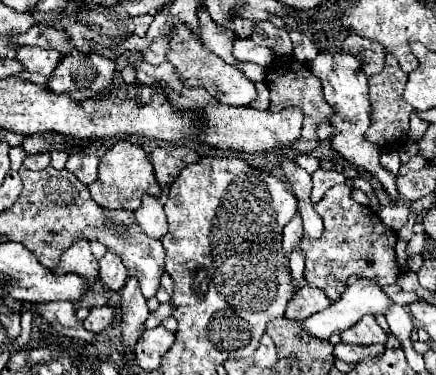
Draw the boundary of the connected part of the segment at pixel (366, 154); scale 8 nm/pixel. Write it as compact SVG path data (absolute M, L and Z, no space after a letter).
M320 52L320 54L310 62L310 72L314 72L314 76L322 80L324 98L326 98L326 102L328 102L328 104L334 108L334 112L336 112L336 114L334 114L334 120L330 120L332 126L336 128L336 130L334 130L334 136L332 136L332 146L334 146L334 150L336 150L338 154L342 154L348 164L352 164L352 166L356 166L356 168L362 168L362 170L370 172L372 176L376 176L376 178L382 182L384 190L390 194L390 198L392 198L392 200L398 200L398 192L396 192L396 188L394 188L394 180L396 180L396 178L380 166L380 162L378 162L378 156L380 156L378 148L374 148L372 144L366 144L366 140L362 140L362 136L366 134L366 128L370 126L370 100L368 100L366 76L364 76L364 72L362 72L362 68L360 68L360 62L358 62L352 54L348 54L348 52Z

